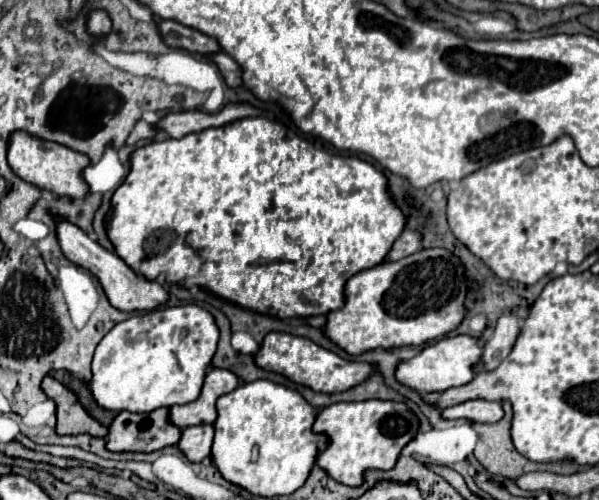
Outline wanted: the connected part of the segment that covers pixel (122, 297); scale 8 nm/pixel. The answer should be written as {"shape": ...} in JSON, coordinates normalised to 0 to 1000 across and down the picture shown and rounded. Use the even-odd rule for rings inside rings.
{"shape":[[[97,440],[97,452],[93,452],[93,464],[97,464],[97,484],[104,492],[104,504],[107,512],[137,532],[137,536],[147,536],[170,568],[184,608],[204,624],[224,624],[224,620],[257,620],[264,616],[267,608],[274,608],[280,600],[280,580],[254,560],[244,560],[237,548],[227,548],[194,504],[184,504],[177,496],[170,496],[157,476],[150,476],[144,464],[137,464],[130,452],[110,444],[110,440]]]}

